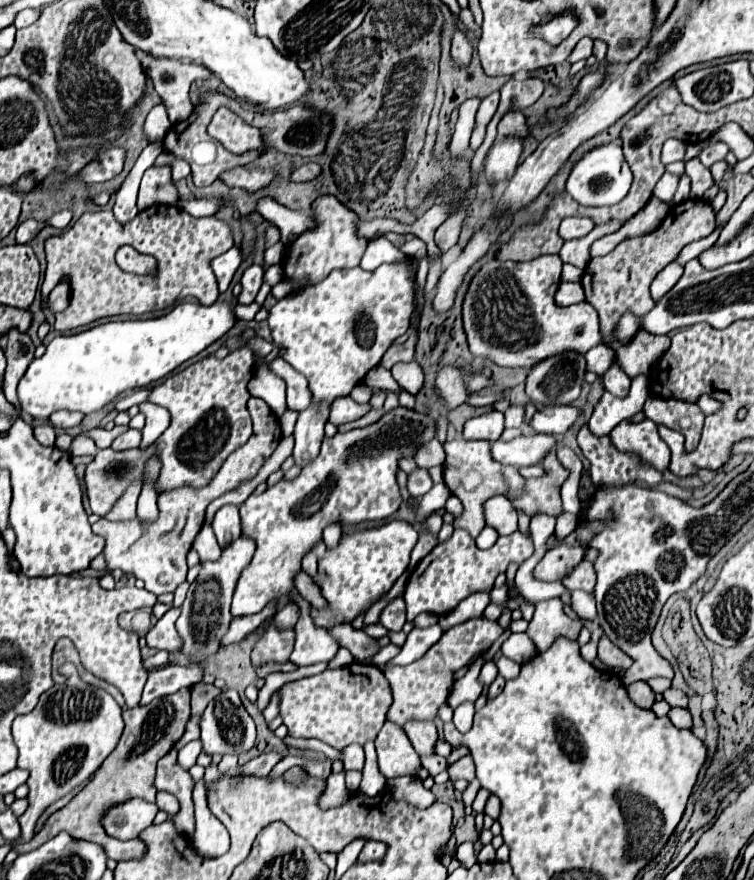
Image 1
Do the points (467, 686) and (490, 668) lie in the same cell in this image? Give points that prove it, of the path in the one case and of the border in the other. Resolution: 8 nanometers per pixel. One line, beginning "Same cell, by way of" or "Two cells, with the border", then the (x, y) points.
Two cells, with the border (485, 690), (481, 685), (480, 681), (478, 681), (478, 677), (483, 665), (488, 661)

